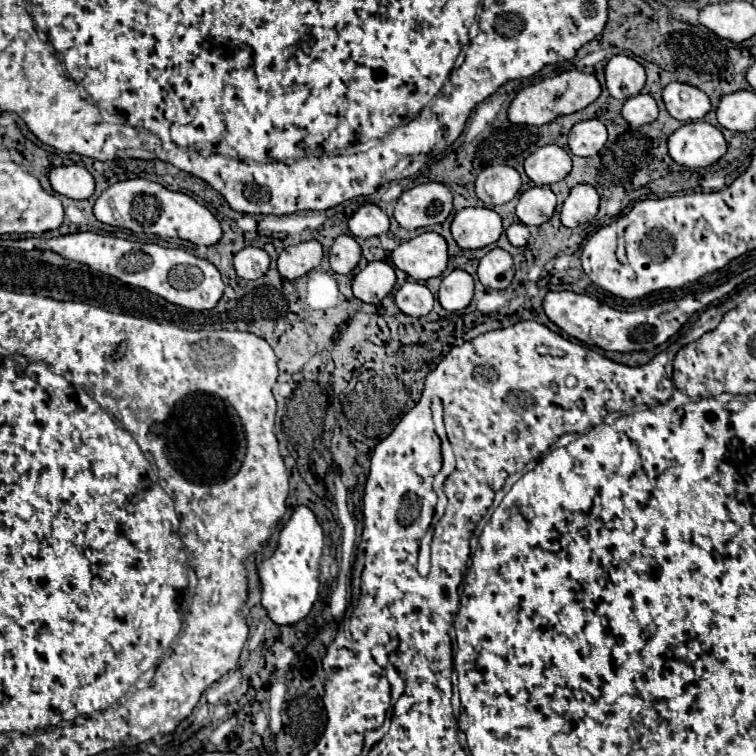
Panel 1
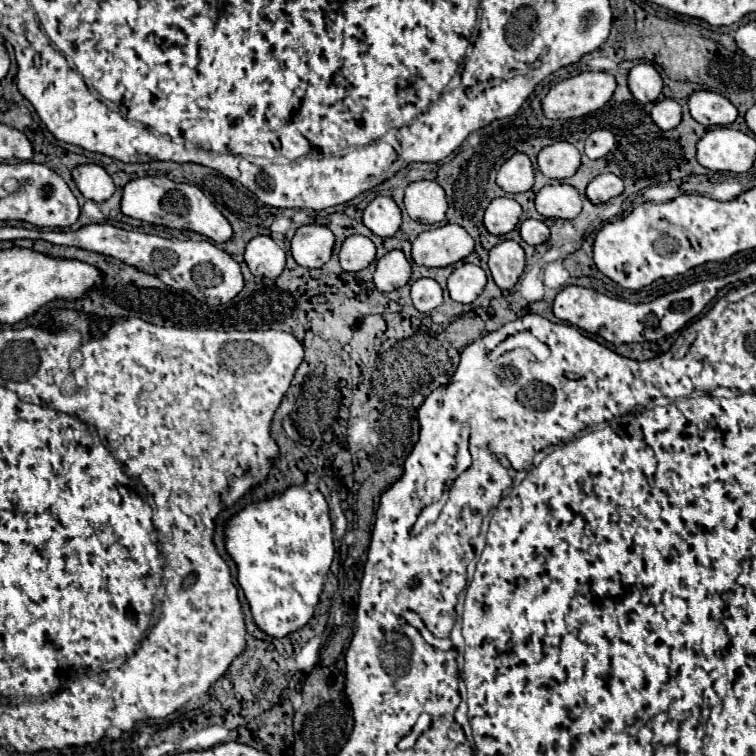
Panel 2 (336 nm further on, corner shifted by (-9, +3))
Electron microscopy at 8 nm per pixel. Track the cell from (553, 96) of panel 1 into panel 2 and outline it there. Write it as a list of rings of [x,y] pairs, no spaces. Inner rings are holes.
[[[582,72],[550,88],[542,102],[546,118],[570,120],[600,110],[614,94],[616,80],[608,72]]]

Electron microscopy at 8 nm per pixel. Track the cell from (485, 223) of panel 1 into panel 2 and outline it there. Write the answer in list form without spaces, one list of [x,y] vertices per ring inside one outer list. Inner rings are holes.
[[[494,198],[484,214],[484,226],[490,234],[502,236],[516,228],[522,216],[522,206],[514,198]]]

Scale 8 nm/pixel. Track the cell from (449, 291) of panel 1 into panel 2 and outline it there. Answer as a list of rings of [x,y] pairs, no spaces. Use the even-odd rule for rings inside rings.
[[[462,264],[454,268],[454,272],[448,278],[450,298],[460,304],[474,302],[484,286],[486,286],[486,272],[474,264]]]

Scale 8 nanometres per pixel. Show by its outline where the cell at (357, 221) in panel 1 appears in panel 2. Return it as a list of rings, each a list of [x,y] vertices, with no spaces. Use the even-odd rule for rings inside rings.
[[[376,196],[364,210],[364,226],[380,238],[390,238],[402,224],[400,208],[390,196]]]

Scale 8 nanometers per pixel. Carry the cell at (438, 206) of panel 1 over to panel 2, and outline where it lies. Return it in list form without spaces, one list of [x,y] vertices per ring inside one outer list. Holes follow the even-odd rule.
[[[420,180],[408,184],[404,194],[404,206],[412,220],[424,224],[442,222],[448,210],[446,194],[442,186],[434,180]]]

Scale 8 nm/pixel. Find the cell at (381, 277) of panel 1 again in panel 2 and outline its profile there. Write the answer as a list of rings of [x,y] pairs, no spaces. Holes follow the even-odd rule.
[[[392,250],[378,260],[374,272],[374,284],[382,292],[392,292],[400,286],[406,286],[410,276],[412,276],[412,266],[406,254],[402,250]]]

